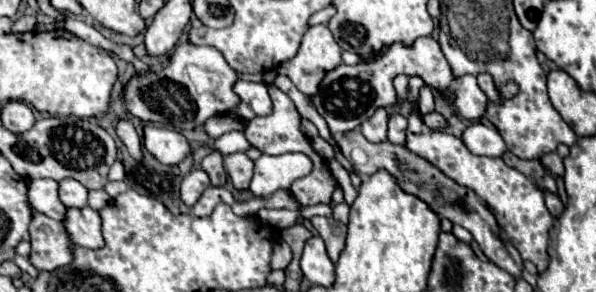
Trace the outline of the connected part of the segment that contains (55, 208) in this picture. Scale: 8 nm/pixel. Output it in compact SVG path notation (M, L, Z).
M32 179L28 183L28 199L36 211L56 221L64 221L66 207L58 199L58 183L54 179Z

